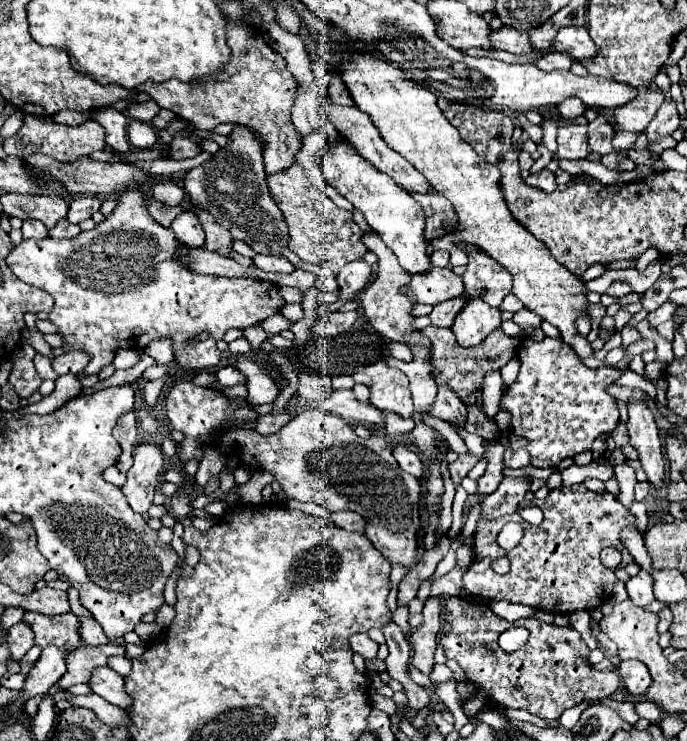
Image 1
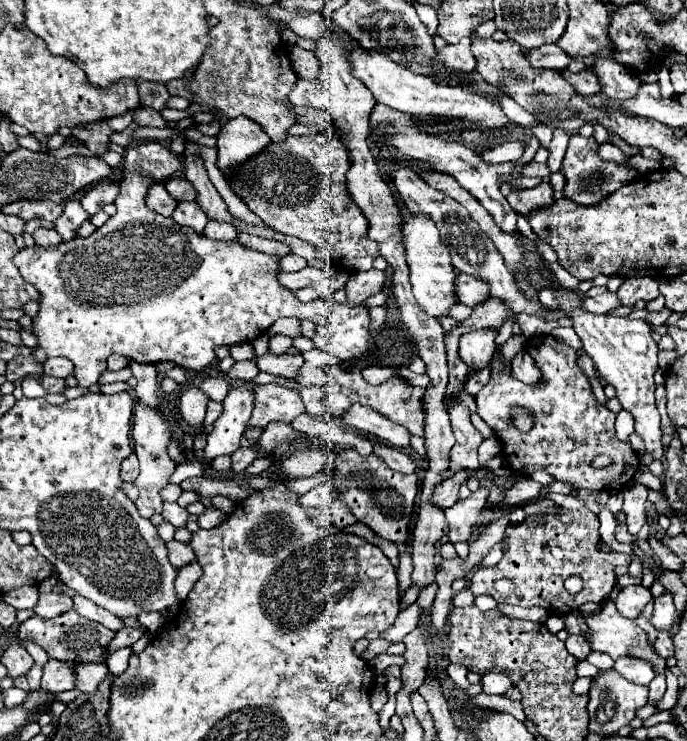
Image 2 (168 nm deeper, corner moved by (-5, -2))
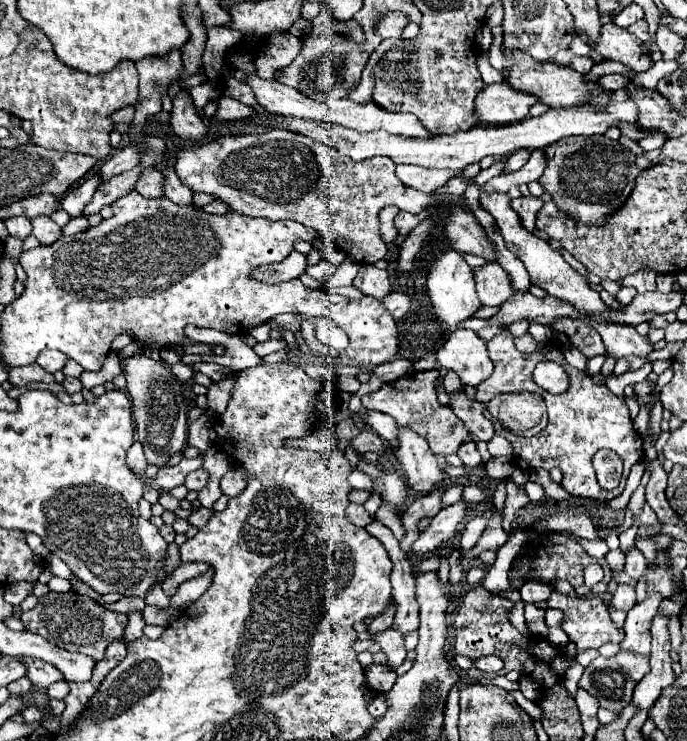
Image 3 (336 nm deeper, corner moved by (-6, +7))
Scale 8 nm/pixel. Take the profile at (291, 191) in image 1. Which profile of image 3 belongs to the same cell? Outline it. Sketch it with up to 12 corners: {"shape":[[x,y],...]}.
{"shape":[[277,128],[179,152],[175,172],[245,216],[295,220],[357,262],[381,206],[419,214],[391,158],[353,162]]}

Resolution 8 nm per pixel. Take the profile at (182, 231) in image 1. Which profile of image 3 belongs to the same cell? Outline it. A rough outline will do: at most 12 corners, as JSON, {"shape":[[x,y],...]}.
{"shape":[[163,168],[165,196],[181,206],[193,204],[193,192],[173,168]]}

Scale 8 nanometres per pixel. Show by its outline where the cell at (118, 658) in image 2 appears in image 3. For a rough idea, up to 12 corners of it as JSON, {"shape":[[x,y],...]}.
{"shape":[[141,612],[129,614],[125,642],[143,636],[145,622],[141,618]]}

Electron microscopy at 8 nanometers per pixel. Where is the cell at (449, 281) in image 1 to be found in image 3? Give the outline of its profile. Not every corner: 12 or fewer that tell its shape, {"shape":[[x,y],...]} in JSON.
{"shape":[[497,262],[473,268],[477,296],[501,306],[513,294],[509,274]]}

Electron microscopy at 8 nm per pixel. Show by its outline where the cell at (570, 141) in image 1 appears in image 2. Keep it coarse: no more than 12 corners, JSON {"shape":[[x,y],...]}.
{"shape":[[570,137],[564,197],[588,207],[638,177],[604,161],[596,139]]}

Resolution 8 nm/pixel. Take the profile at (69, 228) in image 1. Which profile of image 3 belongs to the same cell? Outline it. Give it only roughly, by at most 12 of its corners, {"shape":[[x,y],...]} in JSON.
{"shape":[[97,176],[69,190],[61,208],[81,216],[97,190]]}

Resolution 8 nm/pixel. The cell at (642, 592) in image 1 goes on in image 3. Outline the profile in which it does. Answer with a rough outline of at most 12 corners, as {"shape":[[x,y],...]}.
{"shape":[[619,584],[611,606],[631,610],[635,606],[635,588]]}

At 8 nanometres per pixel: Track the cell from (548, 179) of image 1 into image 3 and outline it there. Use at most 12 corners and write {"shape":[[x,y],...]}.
{"shape":[[521,196],[513,208],[527,230],[535,230],[537,212],[543,208],[539,196]]}

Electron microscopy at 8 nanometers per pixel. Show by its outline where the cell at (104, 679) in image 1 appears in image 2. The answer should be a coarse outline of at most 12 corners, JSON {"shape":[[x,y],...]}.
{"shape":[[72,663],[76,689],[94,693],[106,677],[104,663]]}

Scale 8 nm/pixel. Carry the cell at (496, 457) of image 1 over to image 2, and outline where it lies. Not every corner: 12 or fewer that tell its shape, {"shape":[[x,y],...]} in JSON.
{"shape":[[488,489],[444,511],[450,543],[468,541],[486,507]]}

